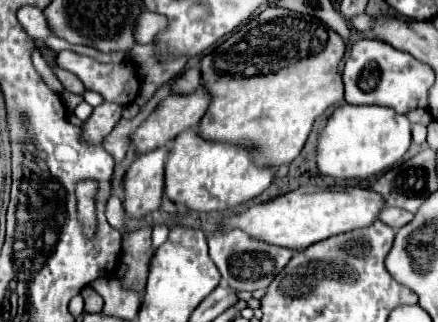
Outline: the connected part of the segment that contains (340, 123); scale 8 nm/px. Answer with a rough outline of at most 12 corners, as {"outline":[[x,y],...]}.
{"outline":[[339,104],[319,134],[325,176],[369,178],[403,158],[411,122]]}

